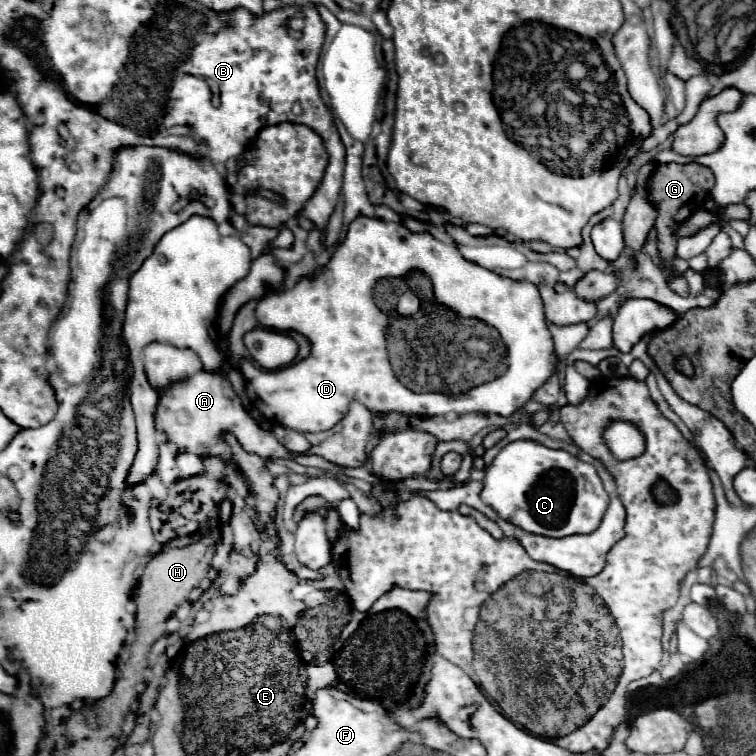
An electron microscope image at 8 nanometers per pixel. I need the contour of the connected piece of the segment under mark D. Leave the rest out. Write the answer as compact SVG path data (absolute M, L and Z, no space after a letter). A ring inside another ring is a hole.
M356 218L356 222L350 224L346 240L338 246L338 250L332 254L330 262L326 264L326 270L318 274L318 278L300 280L292 290L280 288L278 292L268 292L256 308L256 320L264 328L272 328L278 332L300 332L310 338L312 352L306 360L300 360L298 364L290 364L280 370L266 370L258 366L252 360L242 358L240 360L240 372L246 382L246 394L252 402L252 406L270 422L280 424L298 432L322 432L330 430L336 422L344 418L348 412L350 400L358 400L364 406L368 406L374 414L388 414L388 412L404 412L404 414L420 414L420 416L446 416L450 412L456 414L468 414L468 412L482 412L482 414L500 414L510 416L512 412L520 410L534 390L546 382L546 378L552 374L556 362L554 362L554 344L552 336L548 332L546 320L544 320L544 302L532 282L526 280L512 280L506 276L500 276L488 268L482 268L470 260L466 260L456 244L444 244L436 240L428 232L412 232L404 224L396 222L384 222L380 218ZM410 270L420 270L430 276L434 284L434 296L440 306L452 308L464 318L476 316L478 320L494 326L508 350L508 370L486 384L474 386L466 394L450 396L442 392L426 392L416 394L410 392L406 386L400 384L398 376L392 370L388 350L386 350L386 326L392 320L392 314L382 312L374 300L372 290L374 284L382 276L406 276Z

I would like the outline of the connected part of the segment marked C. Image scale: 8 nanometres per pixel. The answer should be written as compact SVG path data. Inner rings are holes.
M518 440L500 450L486 470L482 500L508 522L550 538L590 534L600 524L610 502L592 464L536 440Z

